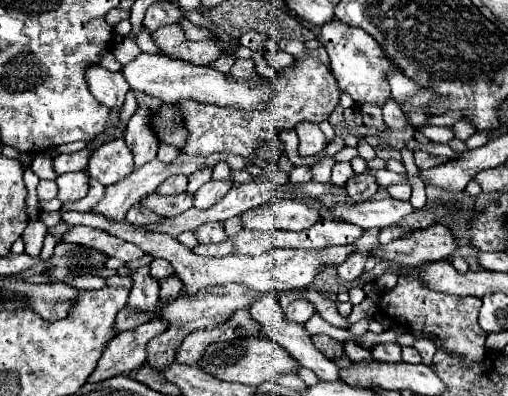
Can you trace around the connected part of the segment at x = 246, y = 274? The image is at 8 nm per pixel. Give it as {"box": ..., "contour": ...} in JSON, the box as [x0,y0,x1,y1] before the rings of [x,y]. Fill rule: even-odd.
{"box":[61,211,355,295],"contour":[[[65,211],[61,213],[61,219],[71,225],[87,225],[95,229],[103,229],[115,237],[121,237],[125,241],[135,243],[139,249],[143,249],[151,257],[161,257],[169,261],[175,267],[175,273],[183,281],[183,293],[195,295],[203,287],[211,285],[223,285],[223,283],[243,283],[255,291],[269,293],[269,291],[289,291],[289,289],[303,289],[313,283],[313,279],[325,271],[325,267],[339,267],[347,261],[349,255],[355,253],[355,245],[343,245],[343,247],[323,247],[323,249],[275,249],[257,257],[247,255],[227,255],[227,257],[201,257],[195,255],[189,247],[181,245],[171,235],[159,235],[143,231],[143,227],[129,225],[127,221],[115,223],[109,219],[103,219],[103,215],[95,213],[77,213],[77,211]]]}

